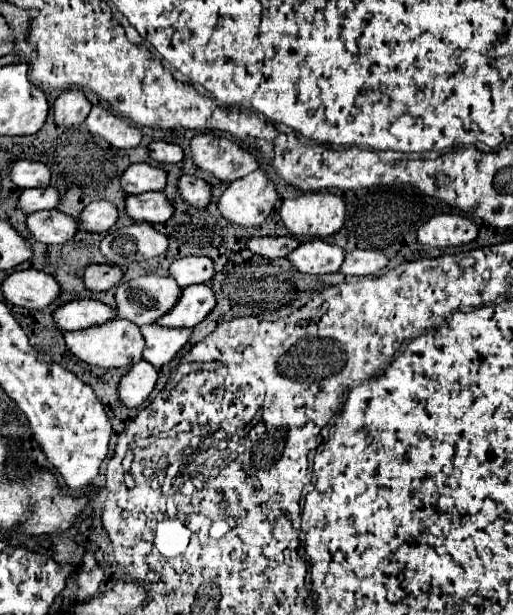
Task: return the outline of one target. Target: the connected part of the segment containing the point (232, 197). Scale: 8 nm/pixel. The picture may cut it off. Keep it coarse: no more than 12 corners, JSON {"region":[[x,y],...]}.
{"region":[[257,169],[221,195],[221,217],[255,227],[269,217],[275,183]]}

